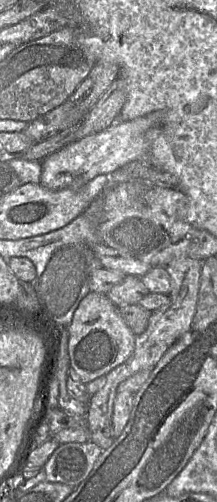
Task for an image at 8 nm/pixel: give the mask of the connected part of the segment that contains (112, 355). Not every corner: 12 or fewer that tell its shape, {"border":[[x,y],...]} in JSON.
{"border":[[90,291],[67,330],[85,385],[124,363],[136,335],[106,294]]}

